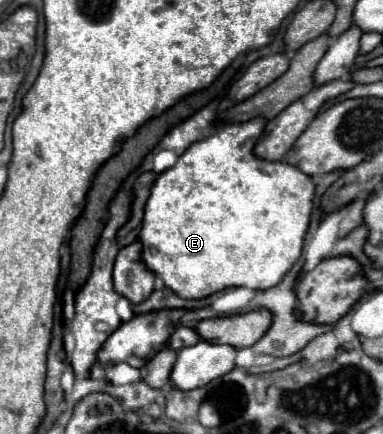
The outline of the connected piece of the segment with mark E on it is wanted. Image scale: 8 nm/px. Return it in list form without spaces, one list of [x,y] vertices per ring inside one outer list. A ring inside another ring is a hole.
[[[252,119],[246,123],[232,123],[232,125],[224,125],[222,129],[218,129],[214,135],[192,143],[180,157],[178,163],[170,169],[166,169],[164,173],[158,175],[158,181],[154,181],[152,189],[150,189],[150,197],[146,201],[144,207],[144,217],[142,217],[142,229],[138,235],[138,241],[142,243],[142,261],[146,263],[146,269],[150,273],[154,273],[156,277],[160,277],[164,281],[164,285],[174,291],[178,297],[182,299],[204,299],[210,297],[212,293],[224,291],[228,287],[248,287],[248,289],[270,289],[276,283],[282,281],[282,277],[290,271],[290,267],[298,261],[300,251],[302,251],[302,243],[304,243],[304,235],[308,229],[308,221],[310,221],[310,211],[312,211],[312,197],[314,197],[314,183],[312,177],[304,175],[298,167],[292,167],[288,163],[280,163],[280,161],[262,161],[256,159],[252,149],[256,139],[260,137],[260,133],[264,131],[266,121],[264,119]]]

